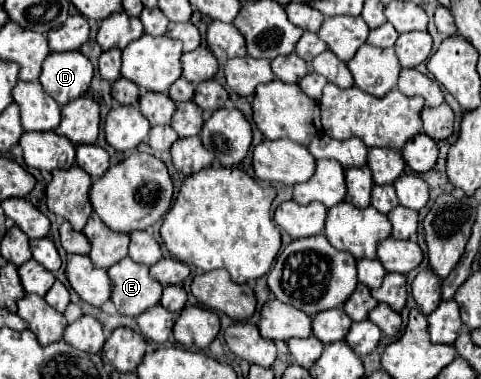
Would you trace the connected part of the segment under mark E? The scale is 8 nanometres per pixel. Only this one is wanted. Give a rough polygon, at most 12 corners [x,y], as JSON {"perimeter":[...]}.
{"perimeter":[[131,257],[109,267],[111,301],[141,315],[163,285]]}

